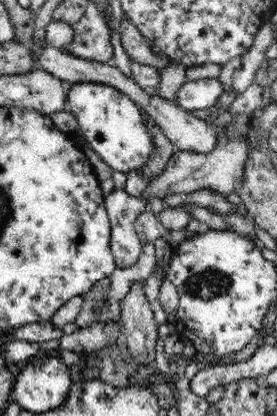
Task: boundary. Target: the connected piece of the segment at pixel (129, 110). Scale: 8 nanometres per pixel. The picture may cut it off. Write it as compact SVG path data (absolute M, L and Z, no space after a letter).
M102 83L72 84L67 92L67 109L71 110L88 145L99 158L113 171L141 171L155 150L155 142L151 134L152 124L143 118L138 105L115 87Z

